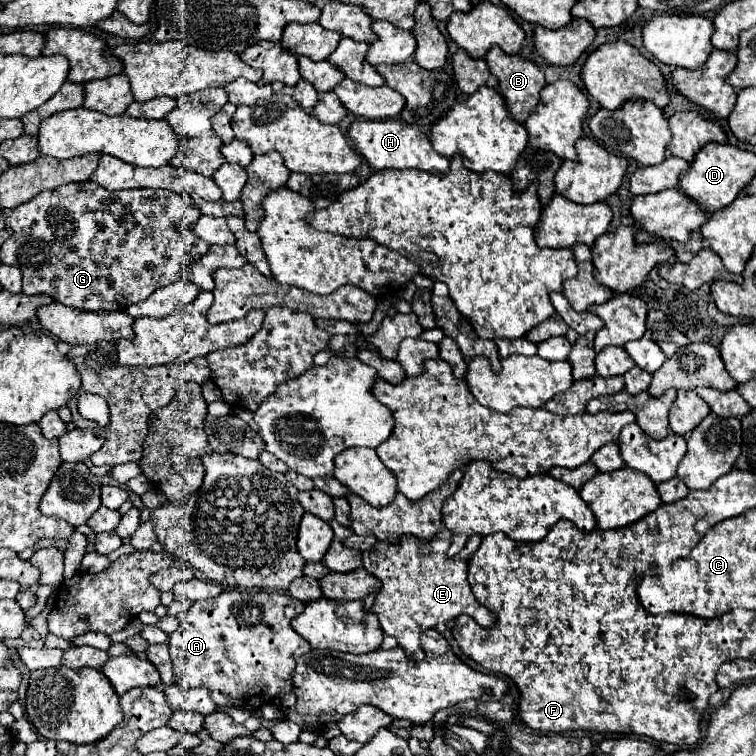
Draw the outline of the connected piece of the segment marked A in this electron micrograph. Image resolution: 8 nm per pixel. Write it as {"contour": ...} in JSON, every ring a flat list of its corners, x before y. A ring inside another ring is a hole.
{"contour":[[222,591,214,599,194,601,184,613,178,631,170,637,170,655,174,663,176,683,184,689,206,687,218,707,260,707,272,703,280,693,294,689,292,671,296,659,310,651,310,645,292,629,290,621,300,615,304,603,282,593,248,593,248,591]]}

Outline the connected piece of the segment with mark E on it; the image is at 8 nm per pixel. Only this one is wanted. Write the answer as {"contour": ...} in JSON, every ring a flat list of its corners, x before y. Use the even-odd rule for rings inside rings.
{"contour":[[404,535,402,543,386,543,378,541,372,549,362,553,364,569,380,579,382,589,376,595,372,605,372,613,378,615,378,623,384,635,390,635,398,641,398,645,406,651,406,655,414,661,424,659,424,651,420,647,420,633,436,627,438,623,448,623,458,615,470,615,478,625,492,627,494,615,476,601,470,585,468,585,468,559,480,547,482,537,472,535,466,547,454,555,452,559,438,553,420,555,420,541,412,535]]}

